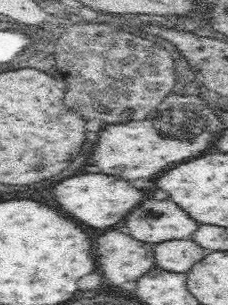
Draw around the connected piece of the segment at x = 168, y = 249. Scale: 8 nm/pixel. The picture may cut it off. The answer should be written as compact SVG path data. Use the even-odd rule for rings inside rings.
M172 239L152 244L155 267L171 273L185 274L207 253L190 239Z

